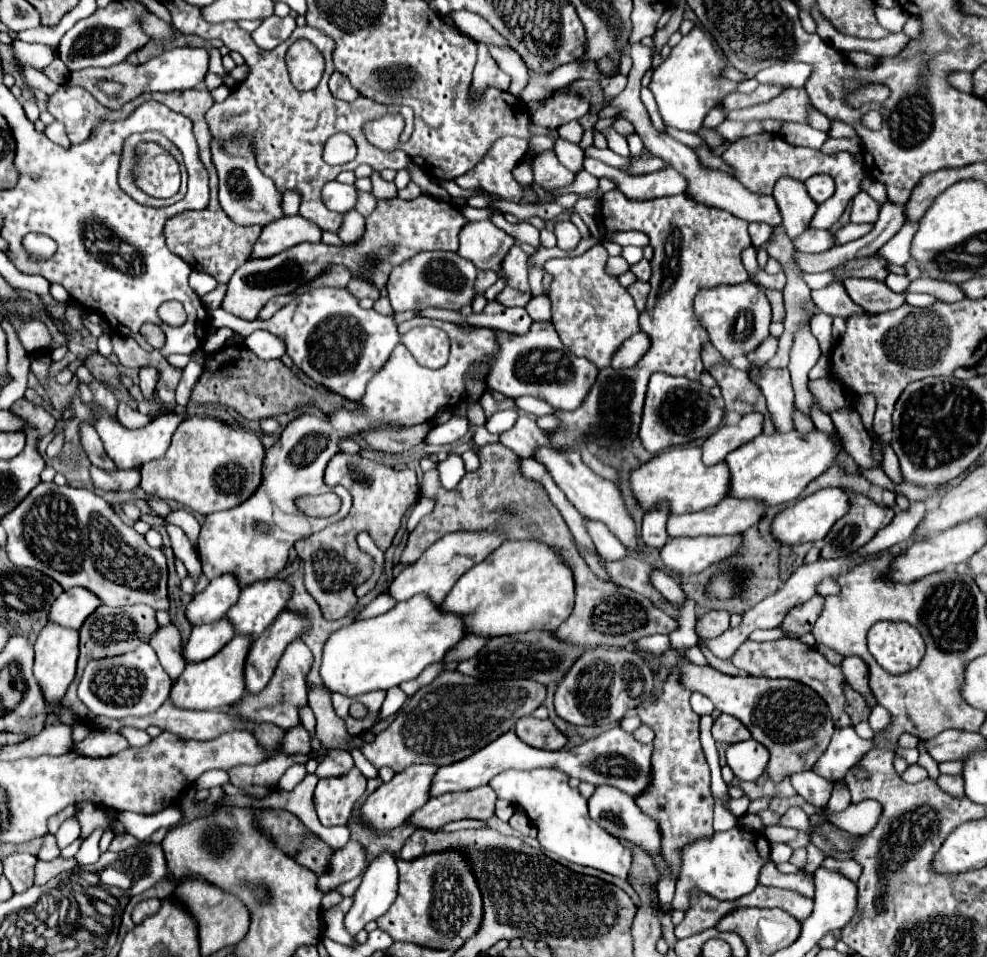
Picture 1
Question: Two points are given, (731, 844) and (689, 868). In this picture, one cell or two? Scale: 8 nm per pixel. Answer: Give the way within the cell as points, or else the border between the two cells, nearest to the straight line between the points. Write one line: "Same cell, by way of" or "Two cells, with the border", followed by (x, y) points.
Same cell, by way of (732, 850)

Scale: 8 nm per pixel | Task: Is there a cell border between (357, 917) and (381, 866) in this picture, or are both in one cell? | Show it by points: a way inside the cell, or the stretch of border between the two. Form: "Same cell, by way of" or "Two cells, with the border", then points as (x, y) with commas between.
Same cell, by way of (356, 916)

